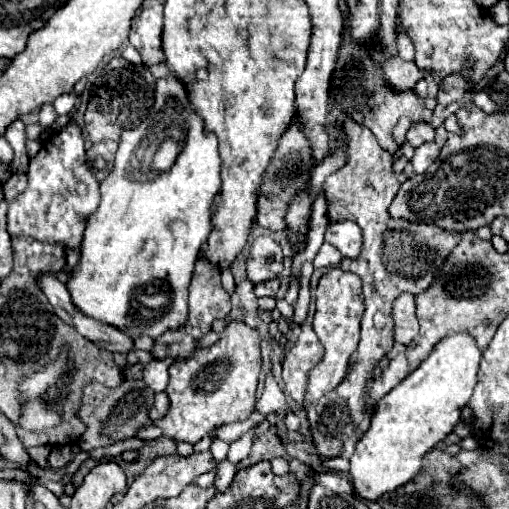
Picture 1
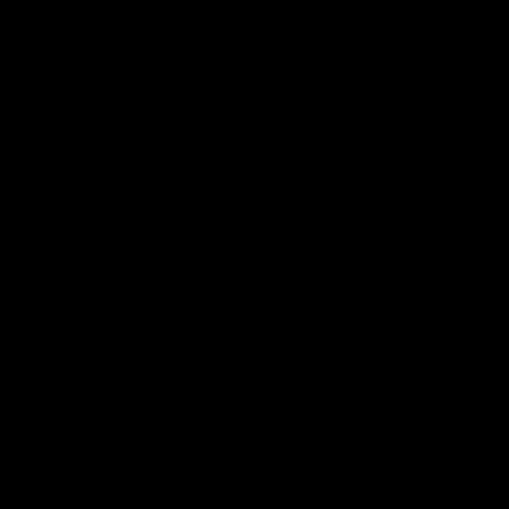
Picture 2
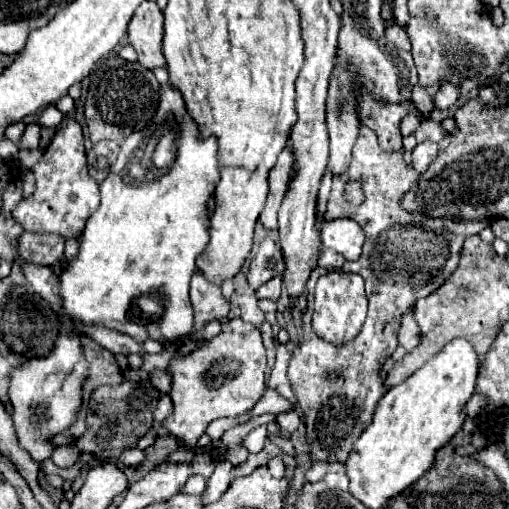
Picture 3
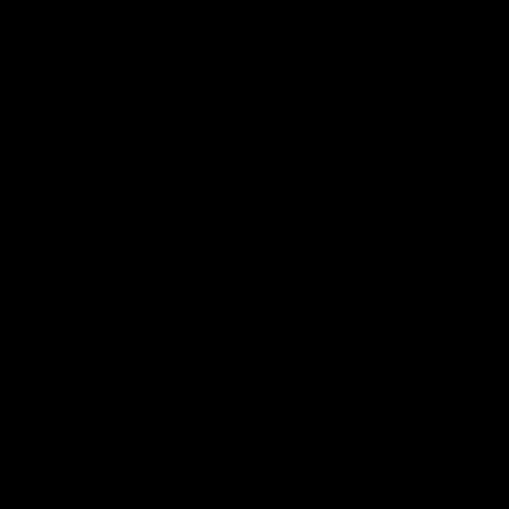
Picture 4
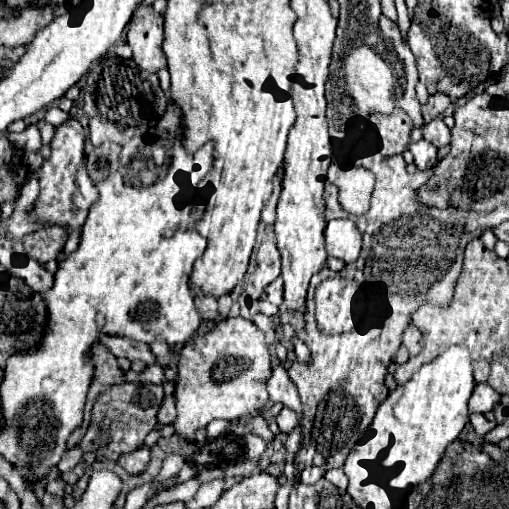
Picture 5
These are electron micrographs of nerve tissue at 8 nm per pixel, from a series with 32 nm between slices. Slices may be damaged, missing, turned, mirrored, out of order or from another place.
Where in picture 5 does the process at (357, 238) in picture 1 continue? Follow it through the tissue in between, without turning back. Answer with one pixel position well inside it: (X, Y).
(343, 239)

